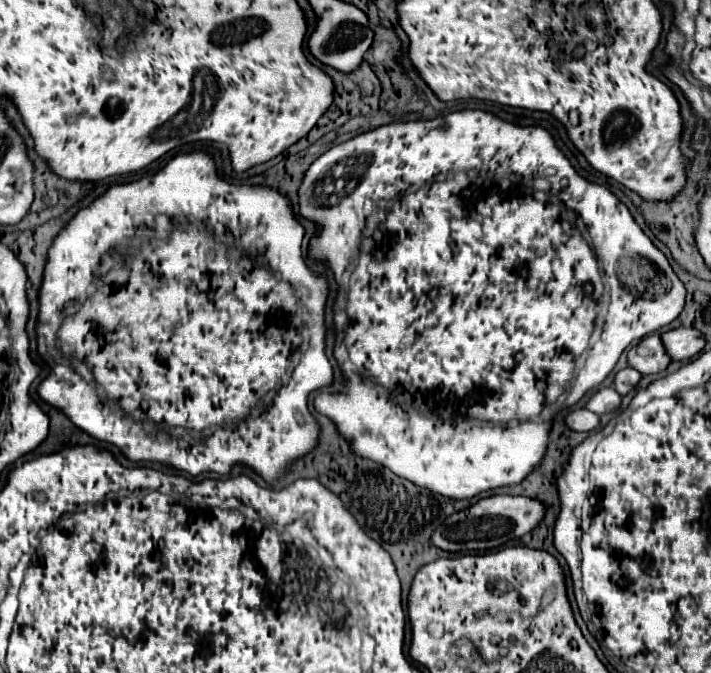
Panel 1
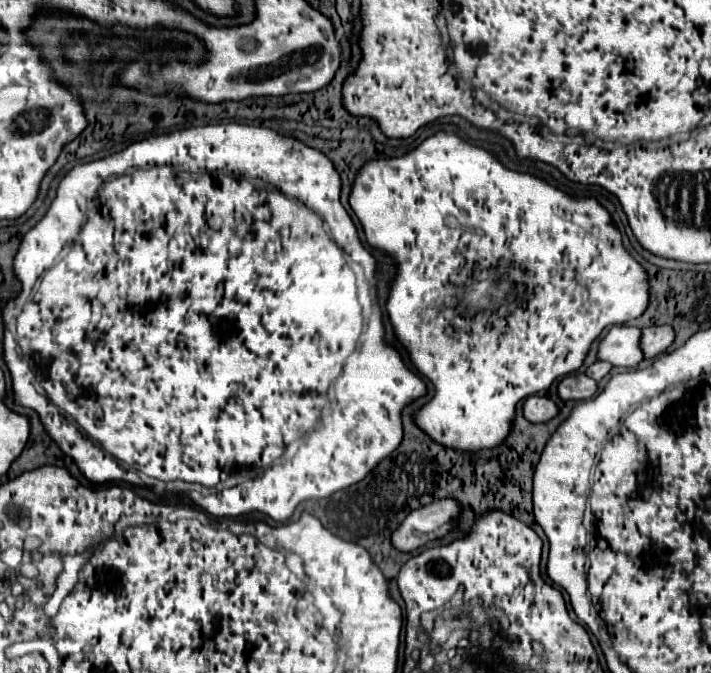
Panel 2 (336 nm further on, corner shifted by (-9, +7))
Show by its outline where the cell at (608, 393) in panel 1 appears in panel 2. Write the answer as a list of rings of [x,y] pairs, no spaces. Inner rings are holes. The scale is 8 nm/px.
[[[571,374],[559,382],[557,392],[561,400],[589,400],[597,394],[597,382],[587,374]]]

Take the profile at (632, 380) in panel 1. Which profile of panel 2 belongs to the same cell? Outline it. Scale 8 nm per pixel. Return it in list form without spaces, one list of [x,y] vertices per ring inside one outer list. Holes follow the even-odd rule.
[[[595,362],[595,364],[591,364],[589,368],[587,368],[587,374],[593,378],[593,380],[601,380],[603,376],[607,376],[609,372],[611,372],[611,364],[609,362]]]

